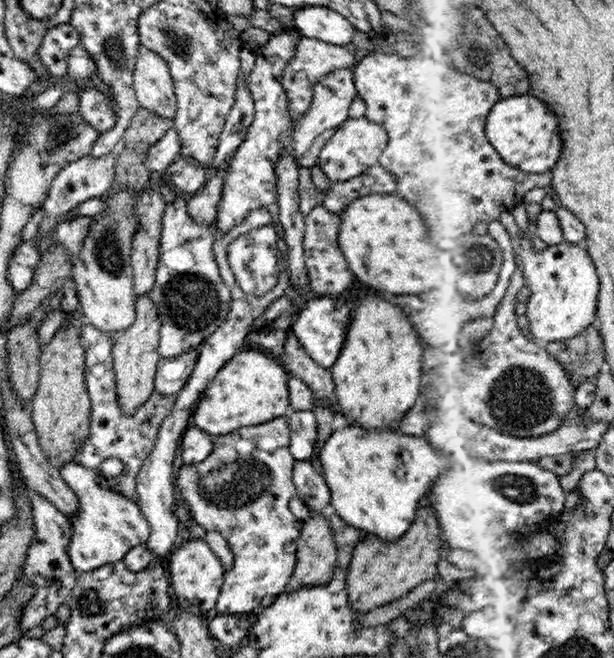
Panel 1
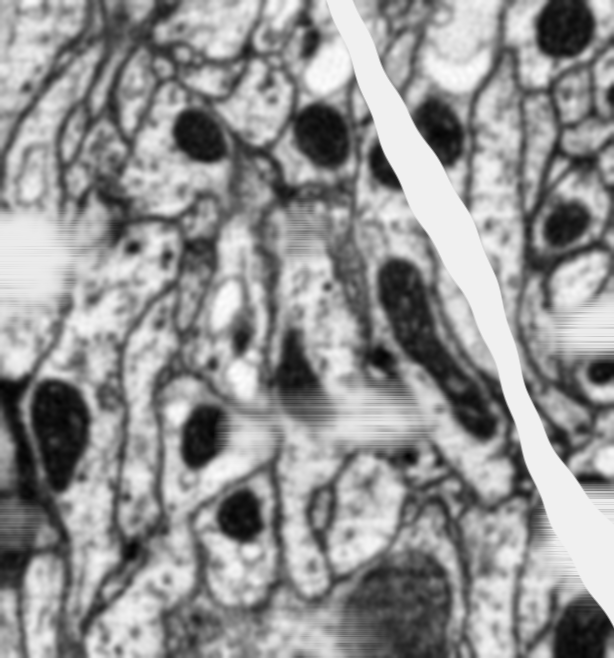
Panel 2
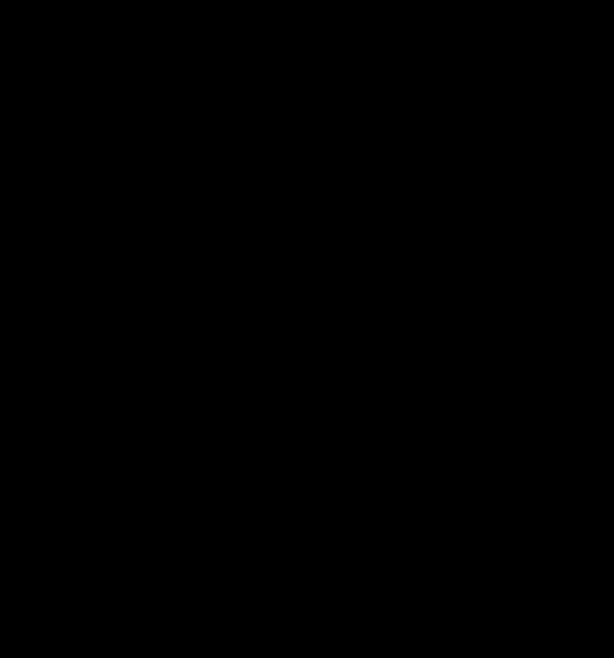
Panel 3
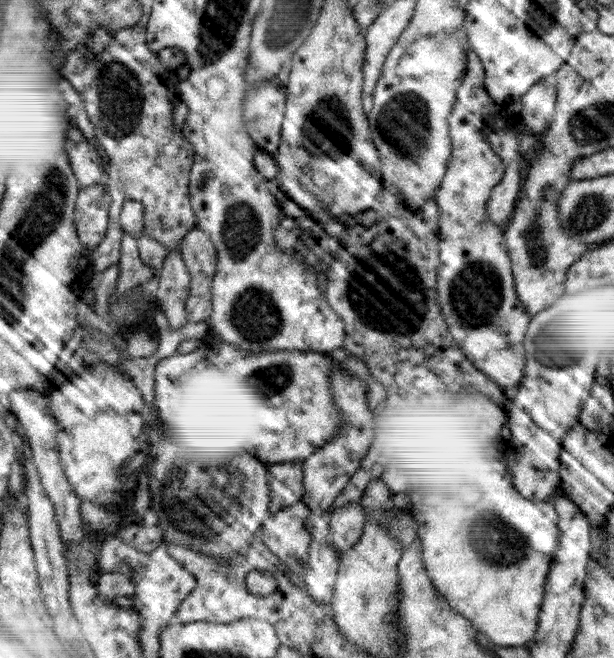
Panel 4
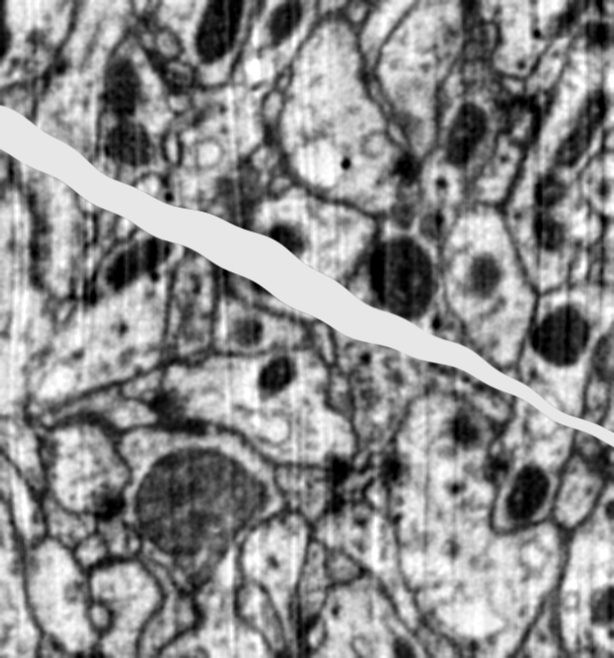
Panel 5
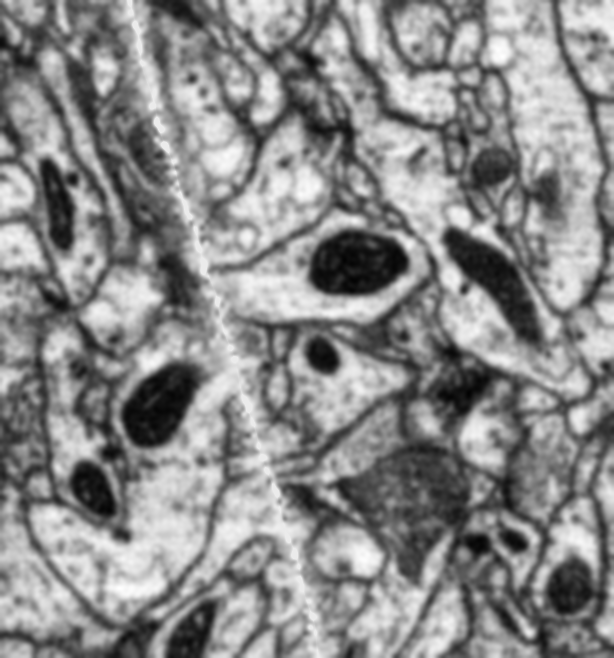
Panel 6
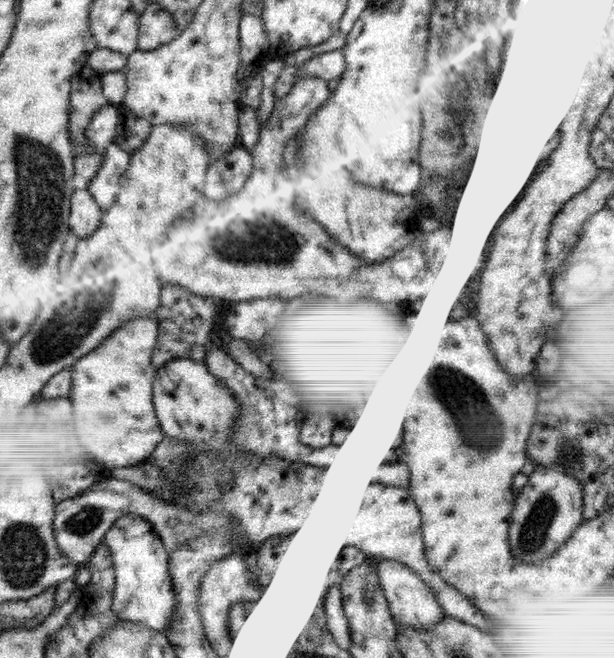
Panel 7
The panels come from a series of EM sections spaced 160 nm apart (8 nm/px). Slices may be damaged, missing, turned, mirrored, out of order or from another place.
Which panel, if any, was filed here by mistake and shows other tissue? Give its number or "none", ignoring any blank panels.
1

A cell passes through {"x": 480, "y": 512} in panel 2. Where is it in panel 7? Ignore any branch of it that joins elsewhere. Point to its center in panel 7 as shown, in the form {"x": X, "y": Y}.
{"x": 465, "y": 421}

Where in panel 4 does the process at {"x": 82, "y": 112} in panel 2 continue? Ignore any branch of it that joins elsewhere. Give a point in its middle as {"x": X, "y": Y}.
{"x": 86, "y": 165}

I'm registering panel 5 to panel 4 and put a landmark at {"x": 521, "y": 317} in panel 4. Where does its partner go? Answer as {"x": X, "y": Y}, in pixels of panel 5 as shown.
{"x": 527, "y": 304}

